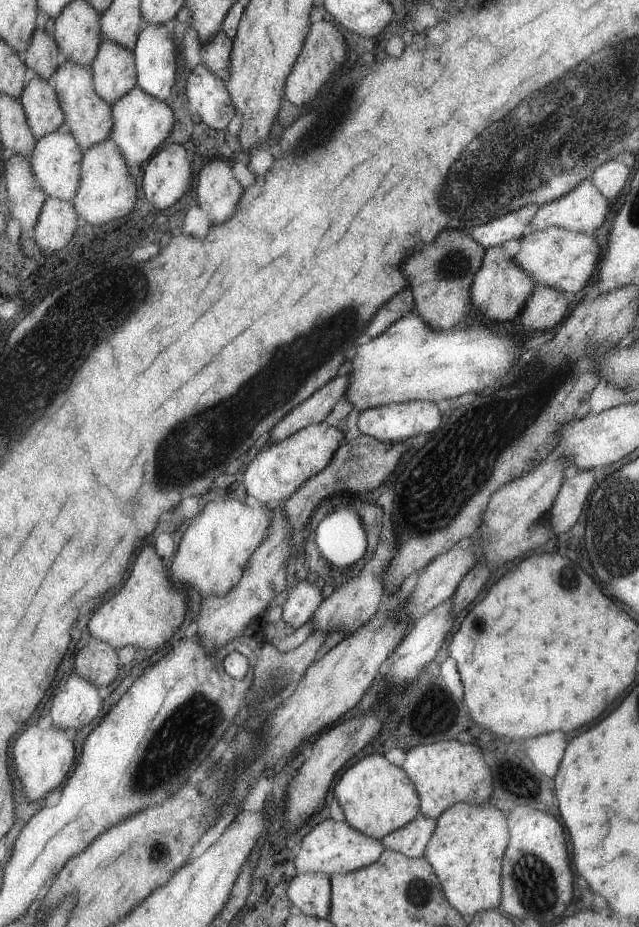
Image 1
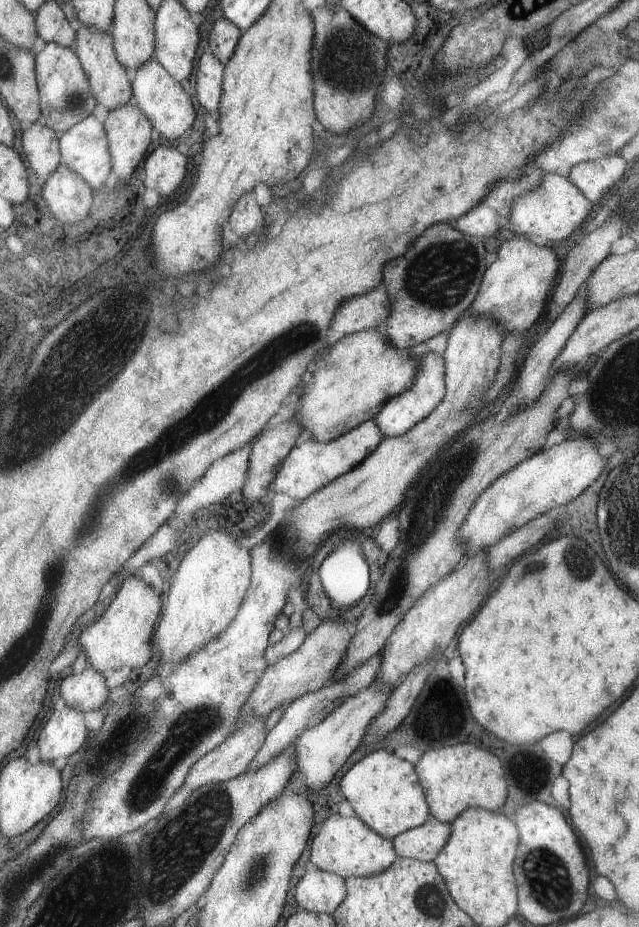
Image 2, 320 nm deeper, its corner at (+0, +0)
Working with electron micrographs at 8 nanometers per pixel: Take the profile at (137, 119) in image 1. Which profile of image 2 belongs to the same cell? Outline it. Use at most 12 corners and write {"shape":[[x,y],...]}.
{"shape":[[147,59],[131,70],[131,101],[175,140],[195,120],[184,83]]}

